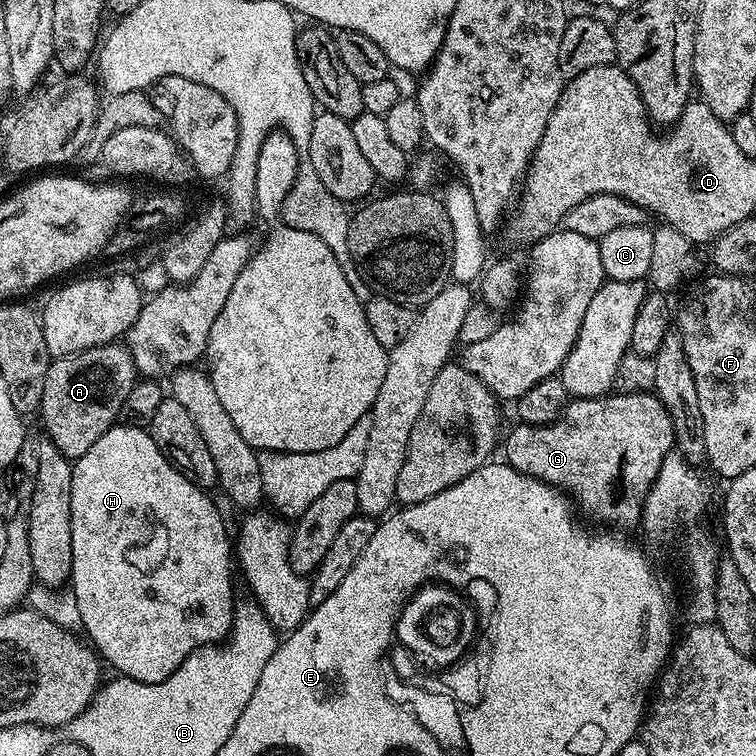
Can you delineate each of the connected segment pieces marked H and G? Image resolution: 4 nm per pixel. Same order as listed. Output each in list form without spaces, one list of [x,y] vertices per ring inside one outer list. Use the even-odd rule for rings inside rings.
[[[117,423],[110,430],[106,430],[106,434],[102,434],[102,438],[98,438],[98,442],[94,442],[94,446],[90,446],[90,450],[86,450],[86,454],[82,454],[78,462],[72,465],[72,485],[70,486],[70,530],[72,531],[72,578],[70,581],[70,590],[74,594],[74,598],[78,598],[78,610],[82,613],[82,626],[84,627],[84,636],[90,641],[91,647],[95,648],[101,661],[105,665],[113,664],[119,675],[129,676],[131,680],[136,680],[139,684],[157,684],[162,682],[168,676],[169,672],[178,670],[178,666],[182,666],[182,662],[192,652],[194,648],[204,648],[207,644],[221,643],[232,631],[232,613],[234,611],[234,599],[232,600],[232,568],[234,572],[234,544],[228,540],[228,528],[224,517],[220,515],[216,509],[216,501],[209,495],[205,489],[200,488],[192,480],[187,480],[182,472],[179,472],[175,466],[168,461],[162,454],[162,450],[158,450],[158,446],[154,442],[154,438],[145,429],[136,428],[133,424]]]
[[[652,392],[572,398],[564,408],[564,415],[552,424],[533,426],[517,423],[515,427],[509,432],[507,429],[502,440],[503,459],[506,463],[522,474],[563,490],[574,501],[577,509],[608,516],[610,523],[617,524],[612,525],[617,529],[637,527],[641,523],[644,500],[658,478],[663,460],[673,451],[676,443],[670,414]]]

